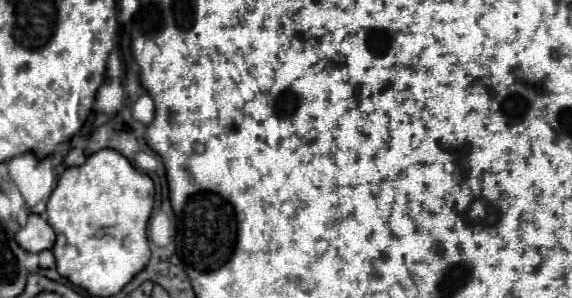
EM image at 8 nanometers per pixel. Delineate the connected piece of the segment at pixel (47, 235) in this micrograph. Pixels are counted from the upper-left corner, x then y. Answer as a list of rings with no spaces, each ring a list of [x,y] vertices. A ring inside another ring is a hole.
[[[30,214],[28,224],[16,232],[16,242],[26,252],[32,252],[32,254],[38,254],[42,250],[52,250],[54,240],[56,240],[56,234],[52,232],[50,224],[38,214]]]

